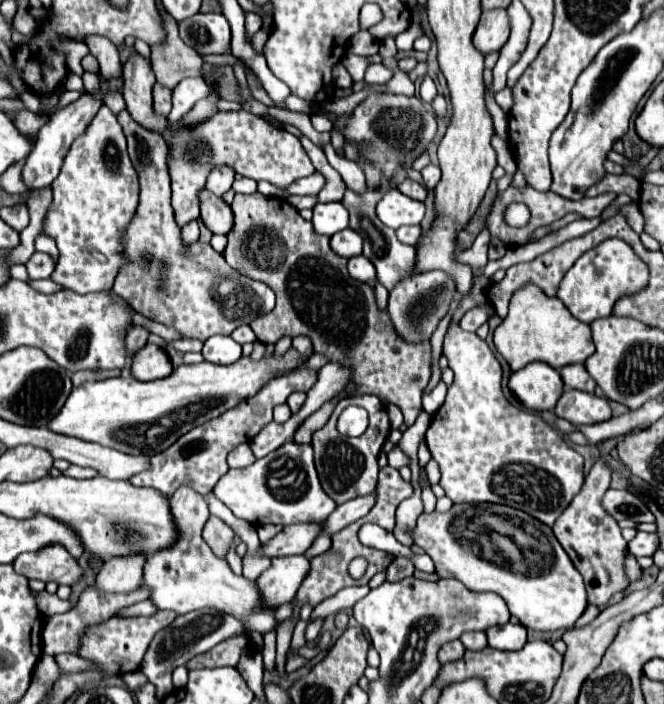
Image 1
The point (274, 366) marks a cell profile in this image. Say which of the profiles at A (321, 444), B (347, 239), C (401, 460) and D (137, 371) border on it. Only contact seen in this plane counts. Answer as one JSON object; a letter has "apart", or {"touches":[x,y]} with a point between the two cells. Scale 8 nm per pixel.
{"A":"apart","B":"apart","C":"apart","D":{"touches":[150,380]}}

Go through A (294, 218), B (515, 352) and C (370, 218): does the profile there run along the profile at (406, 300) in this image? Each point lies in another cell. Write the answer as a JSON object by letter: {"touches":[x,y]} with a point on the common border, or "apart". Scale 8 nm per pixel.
{"A":{"touches":[400,333]},"B":"apart","C":{"touches":[401,280]}}

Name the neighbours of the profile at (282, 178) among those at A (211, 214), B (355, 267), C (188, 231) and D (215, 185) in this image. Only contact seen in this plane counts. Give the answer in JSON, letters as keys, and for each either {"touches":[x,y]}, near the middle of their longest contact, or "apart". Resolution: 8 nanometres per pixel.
{"A":{"touches":[199,202]},"B":"apart","C":{"touches":[189,221]},"D":{"touches":[218,167]}}

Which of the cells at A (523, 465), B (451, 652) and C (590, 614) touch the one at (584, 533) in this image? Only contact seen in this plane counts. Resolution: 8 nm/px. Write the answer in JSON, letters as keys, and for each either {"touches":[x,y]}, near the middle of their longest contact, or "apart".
{"A":{"touches":[570,501]},"B":"apart","C":{"touches":[594,604]}}

